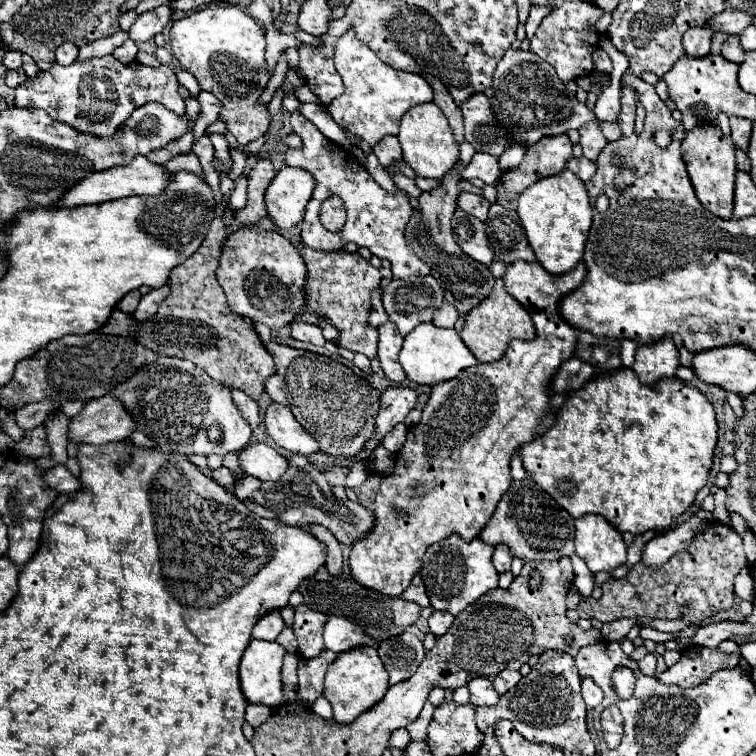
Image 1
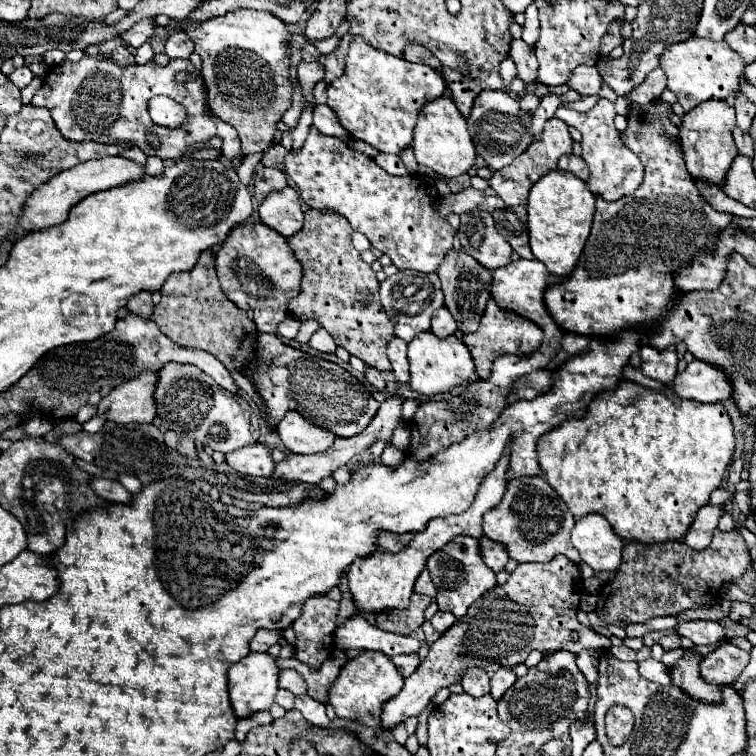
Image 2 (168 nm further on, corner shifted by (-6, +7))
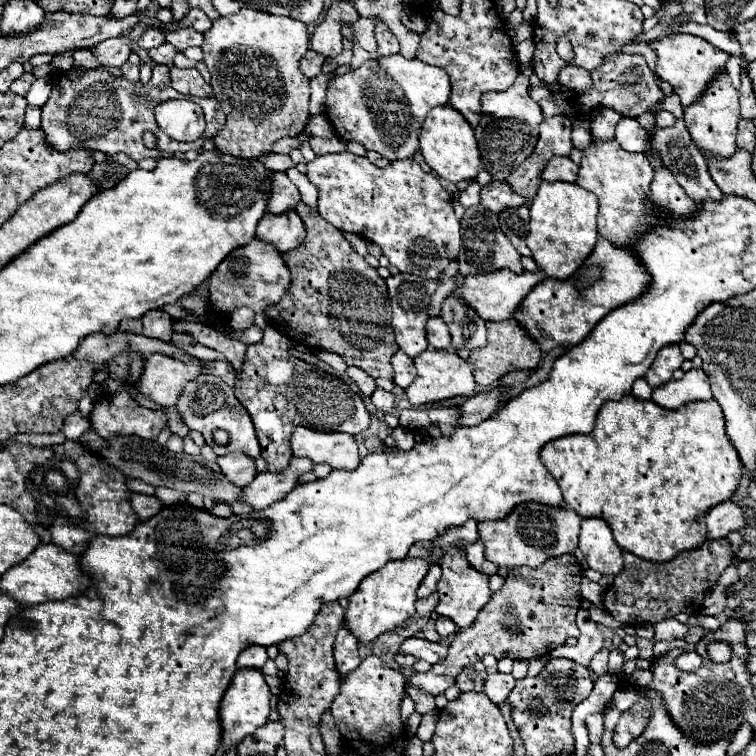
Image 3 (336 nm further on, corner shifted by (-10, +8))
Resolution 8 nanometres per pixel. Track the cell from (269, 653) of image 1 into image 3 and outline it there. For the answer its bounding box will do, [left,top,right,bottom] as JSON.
[220,670,270,752]

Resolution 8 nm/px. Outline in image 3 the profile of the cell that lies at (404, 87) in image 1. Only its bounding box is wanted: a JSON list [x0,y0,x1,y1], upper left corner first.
[324,54,450,162]

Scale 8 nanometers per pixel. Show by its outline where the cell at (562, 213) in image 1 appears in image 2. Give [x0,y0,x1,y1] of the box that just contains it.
[526,169,594,275]

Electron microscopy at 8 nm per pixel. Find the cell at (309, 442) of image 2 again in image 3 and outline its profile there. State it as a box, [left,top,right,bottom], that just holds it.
[290,426,360,470]

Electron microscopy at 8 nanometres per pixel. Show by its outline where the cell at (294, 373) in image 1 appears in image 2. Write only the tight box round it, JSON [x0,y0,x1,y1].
[252,333,378,437]

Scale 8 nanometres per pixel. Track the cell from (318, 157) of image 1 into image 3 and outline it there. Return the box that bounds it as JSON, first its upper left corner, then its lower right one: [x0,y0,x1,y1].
[306,152,462,280]

